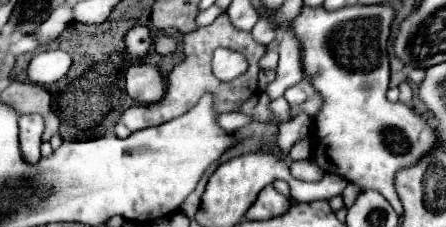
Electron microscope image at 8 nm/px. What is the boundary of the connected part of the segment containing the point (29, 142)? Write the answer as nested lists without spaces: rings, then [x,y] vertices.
[[[26,114],[18,120],[18,138],[20,138],[20,152],[22,158],[28,164],[36,164],[40,160],[40,136],[44,132],[42,128],[42,116],[38,114]]]

